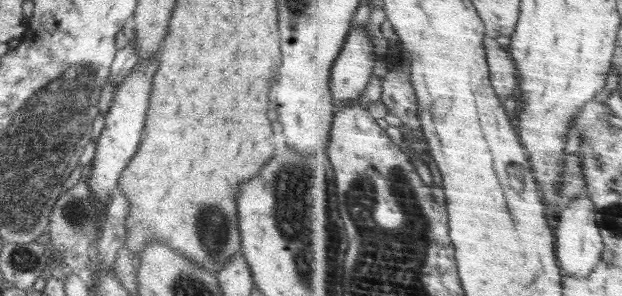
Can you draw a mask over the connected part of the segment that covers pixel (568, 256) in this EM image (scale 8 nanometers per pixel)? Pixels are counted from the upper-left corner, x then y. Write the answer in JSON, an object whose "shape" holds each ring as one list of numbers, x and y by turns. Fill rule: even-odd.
{"shape":[[583,193,565,205,558,224,557,239,557,256,565,273,576,276,578,280,586,280,600,266,605,239,596,217,595,201,589,195]]}

